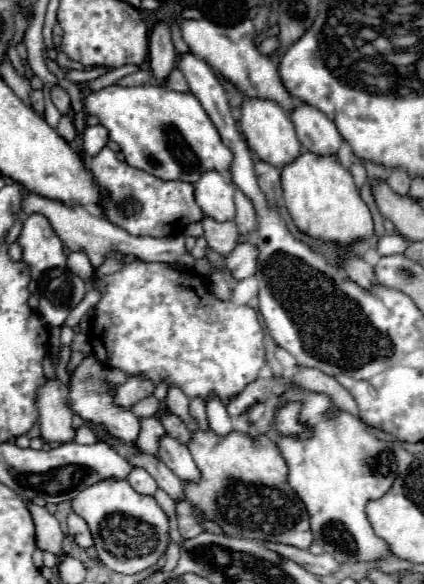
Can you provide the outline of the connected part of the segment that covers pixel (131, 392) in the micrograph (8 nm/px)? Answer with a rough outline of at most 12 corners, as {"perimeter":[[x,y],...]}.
{"perimeter":[[128,376],[116,390],[116,404],[130,408],[154,392],[154,382]]}

